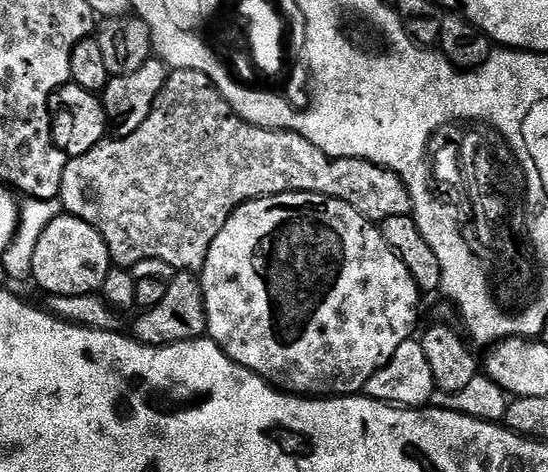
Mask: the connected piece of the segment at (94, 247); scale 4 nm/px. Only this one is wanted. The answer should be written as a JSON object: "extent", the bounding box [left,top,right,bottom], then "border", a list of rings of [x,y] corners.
{"extent":[30,213,112,296],"border":[[[60,213],[44,233],[36,240],[36,252],[32,256],[30,278],[46,296],[84,296],[98,294],[104,284],[104,276],[112,268],[108,244],[92,224],[68,213]]]}

